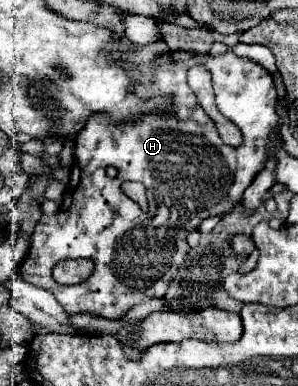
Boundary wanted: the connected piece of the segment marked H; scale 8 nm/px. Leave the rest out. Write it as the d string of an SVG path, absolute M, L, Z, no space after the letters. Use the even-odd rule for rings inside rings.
M228 49L224 55L216 55L216 57L212 57L212 55L200 55L200 53L190 53L190 51L170 51L170 53L166 53L164 57L158 59L158 69L156 69L156 75L154 75L154 77L144 77L144 75L140 75L138 71L132 71L130 77L136 81L134 93L136 93L138 97L148 99L148 97L156 97L156 95L162 95L162 93L172 93L172 95L174 95L174 107L172 107L170 113L166 113L168 117L172 117L172 123L128 123L128 125L118 125L118 127L114 127L114 125L110 125L110 123L106 121L106 117L94 115L94 117L86 123L86 127L78 133L78 137L76 137L74 165L72 165L72 169L70 169L70 181L68 181L68 185L66 185L66 189L64 189L64 195L62 195L62 199L64 199L64 201L62 201L62 207L58 209L56 215L44 215L44 217L38 221L38 225L36 225L36 229L34 229L34 235L32 235L32 249L30 249L30 255L28 255L28 259L24 261L24 265L22 265L22 279L28 281L28 283L32 283L32 285L36 285L36 287L42 287L42 289L54 293L56 299L58 299L58 303L64 307L64 311L66 311L68 315L72 315L72 313L90 313L90 315L100 315L100 317L106 317L106 319L120 319L120 317L126 315L126 311L128 311L130 307L134 307L134 305L138 305L138 303L144 303L144 301L150 301L150 299L164 297L164 293L166 293L170 281L172 281L174 275L178 273L176 269L182 267L182 263L184 263L184 259L186 259L186 255L188 255L188 251L190 251L190 247L188 247L188 243L186 243L186 235L188 235L190 231L196 231L202 219L212 217L212 215L230 213L230 211L234 209L234 205L238 205L238 203L242 201L242 193L250 187L250 183L254 181L256 173L258 173L258 171L262 169L262 165L264 165L266 147L268 147L268 135L270 135L270 131L274 129L274 125L276 125L274 107L276 107L278 95L276 95L276 87L274 87L272 75L270 75L260 63L256 63L256 61L252 61L252 59L246 59L246 57L234 55L232 49ZM198 63L210 67L212 83L214 83L214 95L216 95L216 101L218 101L218 103L216 103L216 105L218 105L218 111L220 111L222 115L226 115L226 119L230 119L232 123L236 123L236 125L240 127L242 135L244 135L244 143L242 143L240 147L230 147L230 145L226 145L226 143L220 139L214 121L206 115L206 111L200 107L200 103L196 101L194 93L190 91L190 87L188 87L188 83L186 83L186 73L188 73L188 69L190 69L192 65L198 65ZM110 163L120 171L120 177L114 177L114 179L112 179L112 177L106 175L106 165L110 165ZM122 181L140 181L140 183L146 185L146 189L148 189L148 191L146 191L146 197L148 197L148 209L146 209L146 211L142 211L142 209L138 207L138 203L132 201L126 193L122 193L122 189L120 189L120 183L122 183ZM158 207L162 209L162 213L160 213L160 231L146 231L144 225L150 223L150 221L154 219ZM82 257L90 257L90 259L94 259L94 263L96 263L94 273L92 273L84 283L80 283L80 285L60 285L60 283L54 281L52 269L54 269L54 265L56 265L58 261L64 261L64 259L82 259Z

